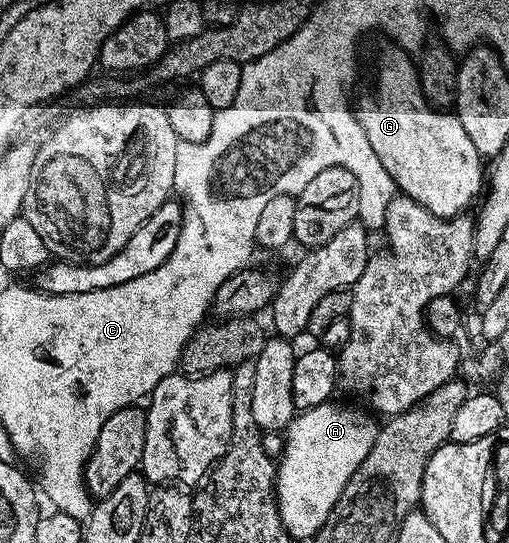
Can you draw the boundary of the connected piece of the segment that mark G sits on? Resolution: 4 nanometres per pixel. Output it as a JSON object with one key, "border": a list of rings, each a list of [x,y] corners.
{"border":[[[407,54],[388,55],[380,67],[376,96],[355,108],[356,120],[390,173],[397,192],[409,195],[418,205],[430,209],[439,219],[465,214],[472,202],[481,198],[486,183],[486,167],[478,149],[462,129],[462,121],[451,110],[437,110],[428,103],[420,88],[417,64]]]}

